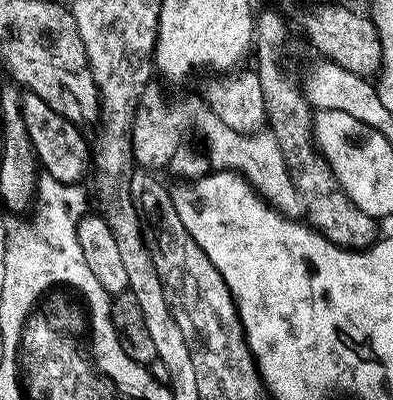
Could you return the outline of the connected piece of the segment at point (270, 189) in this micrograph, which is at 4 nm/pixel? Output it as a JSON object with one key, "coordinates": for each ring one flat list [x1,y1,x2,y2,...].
{"coordinates":[[218,120,213,124,211,135,207,138,207,148,205,148,210,169,212,171,231,170,241,174,276,210,288,217,298,217,302,213,303,202,285,167,281,146,277,144,271,132,262,130,247,135,233,131,233,128]]}

